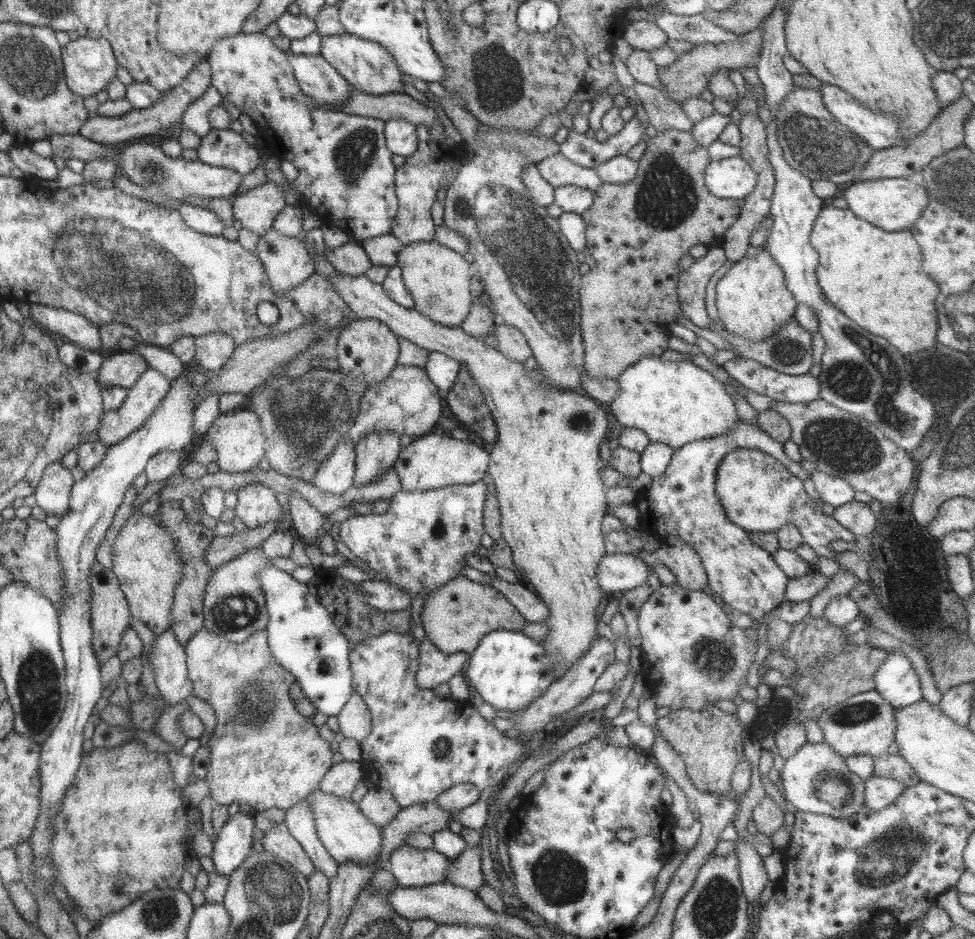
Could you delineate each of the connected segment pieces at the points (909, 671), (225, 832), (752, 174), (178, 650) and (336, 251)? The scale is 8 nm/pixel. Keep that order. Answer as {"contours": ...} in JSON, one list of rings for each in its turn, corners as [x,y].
{"contours":[[[[890,651],[873,678],[875,691],[895,708],[923,699],[918,675],[910,664],[902,651]]],[[[238,812],[230,817],[224,827],[218,832],[213,843],[213,852],[210,858],[215,866],[215,871],[222,876],[234,874],[244,860],[254,853],[253,834],[255,813],[248,815]]],[[[740,156],[710,161],[705,168],[707,189],[718,198],[745,198],[754,190],[757,172]]],[[[169,628],[162,634],[156,634],[154,640],[154,651],[150,653],[150,664],[154,668],[155,683],[160,691],[161,698],[168,706],[183,703],[192,694],[192,684],[188,680],[187,654],[179,643],[177,636]]],[[[356,242],[331,249],[326,247],[325,256],[337,271],[353,277],[364,275],[374,265],[369,261],[366,251]]]]}

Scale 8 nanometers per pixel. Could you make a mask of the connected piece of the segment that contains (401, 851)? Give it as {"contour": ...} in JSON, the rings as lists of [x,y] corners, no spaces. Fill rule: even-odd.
{"contour":[[[403,845],[392,852],[387,867],[400,886],[423,887],[442,883],[452,861],[434,848],[417,850]]]}

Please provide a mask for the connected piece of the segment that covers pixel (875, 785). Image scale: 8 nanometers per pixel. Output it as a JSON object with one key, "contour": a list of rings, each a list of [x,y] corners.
{"contour":[[[874,776],[866,781],[864,808],[882,811],[890,807],[904,790],[906,787],[896,779]]]}

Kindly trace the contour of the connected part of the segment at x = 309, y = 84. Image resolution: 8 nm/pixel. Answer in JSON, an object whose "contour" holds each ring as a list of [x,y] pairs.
{"contour":[[[291,54],[290,61],[301,93],[313,98],[319,106],[335,106],[335,104],[341,104],[341,102],[345,102],[352,97],[353,87],[339,73],[339,69],[329,61],[324,60],[323,56]]]}

